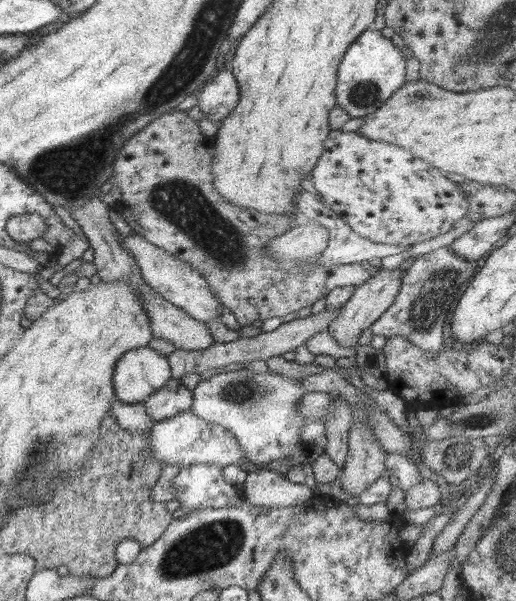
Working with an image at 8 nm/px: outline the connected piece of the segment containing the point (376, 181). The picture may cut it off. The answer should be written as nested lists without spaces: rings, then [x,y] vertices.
[[[332,129],[324,141],[323,153],[310,174],[313,187],[317,189],[322,201],[342,217],[358,236],[376,243],[412,247],[426,242],[451,231],[460,222],[463,223],[470,206],[468,195],[458,178],[427,165],[398,145],[371,141],[357,132]]]

